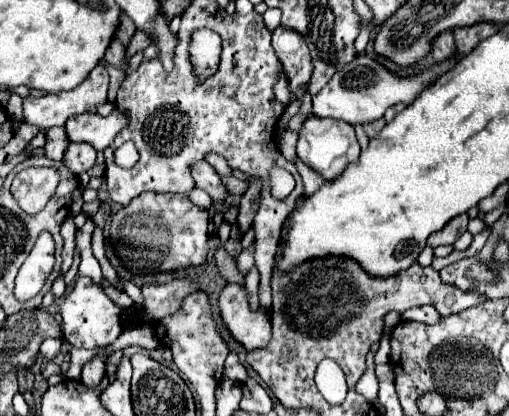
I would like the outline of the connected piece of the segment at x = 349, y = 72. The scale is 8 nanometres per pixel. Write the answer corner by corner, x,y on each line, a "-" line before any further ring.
356,56
356,60
352,60
352,64
346,64
344,68
340,68
330,78
330,82
314,96
312,114
318,118
344,120
350,124
378,120
384,116
388,106
394,106
398,102
410,104
430,82
434,82
442,72
450,70
454,66
454,62
456,60
450,60
450,62
446,62
446,66
440,64
418,78
398,78
398,76
390,74
382,64
372,60
370,56

